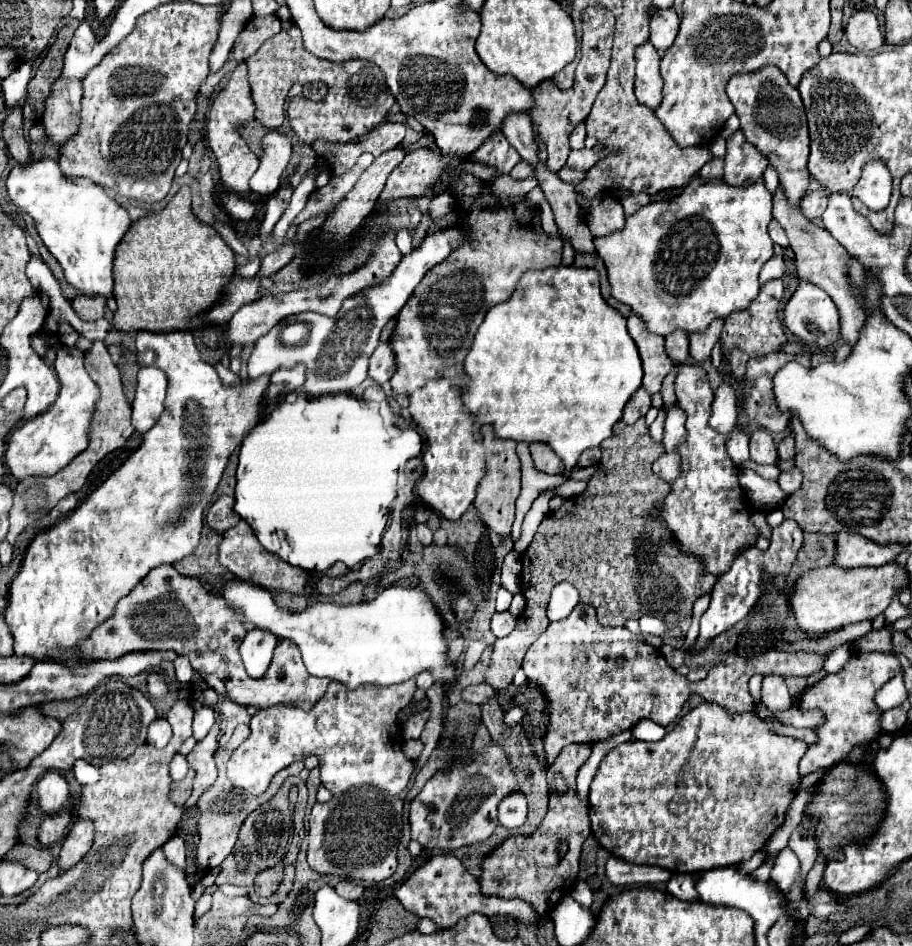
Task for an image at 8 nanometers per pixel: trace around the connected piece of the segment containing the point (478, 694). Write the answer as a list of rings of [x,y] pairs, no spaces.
[[[486,683],[476,685],[476,687],[466,687],[466,689],[462,691],[462,699],[464,699],[464,701],[472,701],[472,703],[476,703],[476,705],[488,703],[494,695],[496,695],[496,691],[494,691],[490,685],[486,685]]]

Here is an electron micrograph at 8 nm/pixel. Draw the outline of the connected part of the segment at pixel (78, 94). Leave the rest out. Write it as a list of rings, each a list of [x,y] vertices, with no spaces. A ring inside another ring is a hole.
[[[56,79],[52,83],[42,123],[46,127],[46,137],[58,143],[58,147],[62,147],[78,131],[80,99],[82,99],[82,83],[78,79],[72,81]]]

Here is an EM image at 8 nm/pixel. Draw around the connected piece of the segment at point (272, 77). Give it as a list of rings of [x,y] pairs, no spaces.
[[[296,27],[288,31],[280,31],[272,39],[268,39],[256,55],[248,61],[248,83],[252,89],[252,99],[256,103],[256,119],[268,127],[278,129],[284,121],[284,99],[294,83],[326,83],[328,93],[326,99],[320,103],[320,117],[324,113],[324,139],[328,141],[352,141],[356,137],[366,135],[372,127],[384,121],[390,107],[396,103],[384,73],[372,61],[346,61],[346,63],[332,63],[314,57],[302,45],[300,31]]]

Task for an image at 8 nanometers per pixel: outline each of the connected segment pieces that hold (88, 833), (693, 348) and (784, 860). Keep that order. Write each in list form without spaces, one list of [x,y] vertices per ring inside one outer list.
[[[76,819],[70,827],[68,837],[62,843],[60,855],[58,855],[58,867],[60,871],[66,871],[74,867],[92,847],[94,841],[94,825],[90,819]]]
[[[716,319],[716,323],[712,323],[712,327],[708,327],[708,331],[704,335],[688,335],[690,341],[690,357],[696,363],[702,363],[706,359],[710,359],[710,353],[714,349],[714,345],[720,339],[720,331],[722,331],[722,319]]]
[[[786,847],[780,851],[780,855],[774,861],[774,867],[770,871],[770,881],[774,881],[788,899],[790,889],[798,881],[798,877],[800,877],[800,861],[794,855],[794,851],[790,847]]]

